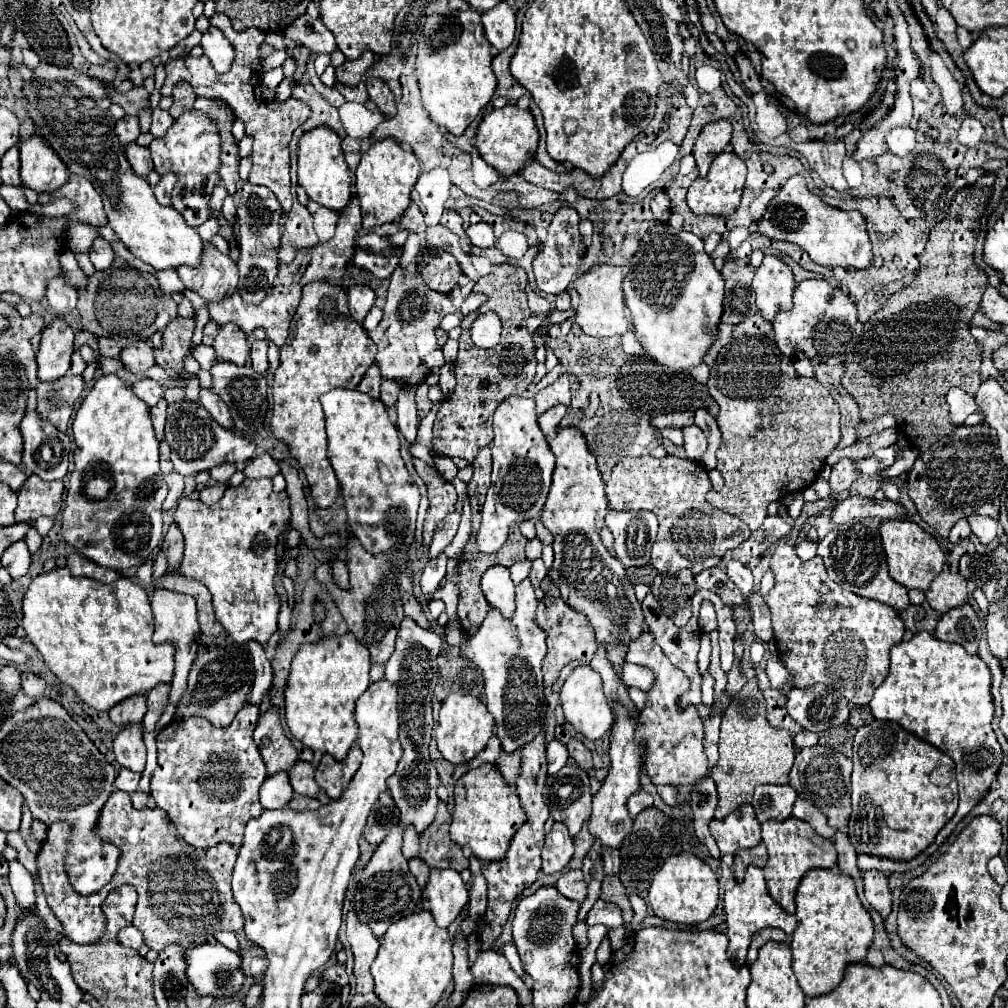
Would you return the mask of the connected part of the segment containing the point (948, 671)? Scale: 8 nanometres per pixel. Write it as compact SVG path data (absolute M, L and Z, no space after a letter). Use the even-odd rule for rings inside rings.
M928 632L914 634L910 640L896 644L890 652L892 664L886 680L876 688L870 702L878 720L890 720L912 732L920 740L936 746L956 762L956 780L960 788L960 806L954 818L938 832L936 840L914 860L894 862L876 856L858 856L860 872L878 870L884 874L908 872L924 864L930 854L950 836L954 826L988 794L990 784L1002 764L1002 748L992 730L994 704L990 694L990 670L980 656L970 656L960 644L940 642Z

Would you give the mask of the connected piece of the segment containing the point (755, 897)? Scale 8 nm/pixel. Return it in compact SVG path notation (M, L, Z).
M748 866L744 882L736 884L730 892L724 894L724 912L726 912L726 924L728 924L728 958L732 960L734 966L746 966L746 952L750 946L750 940L756 932L764 930L764 928L780 928L784 930L788 936L796 930L798 920L794 914L784 912L768 894L766 890L766 882L764 882L764 874L760 868L756 866Z

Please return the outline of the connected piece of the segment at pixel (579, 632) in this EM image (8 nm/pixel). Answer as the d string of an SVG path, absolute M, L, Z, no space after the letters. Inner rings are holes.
M544 598L538 604L536 610L536 624L540 624L540 628L546 632L546 646L548 652L544 656L542 662L542 672L544 672L544 684L552 686L560 674L560 670L572 662L572 660L582 660L584 664L590 664L590 660L594 658L598 644L594 640L594 632L590 630L590 622L588 618L584 618L582 614L574 612L562 598Z

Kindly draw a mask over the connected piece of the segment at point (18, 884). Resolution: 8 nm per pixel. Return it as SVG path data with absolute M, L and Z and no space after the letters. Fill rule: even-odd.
M10 862L10 886L16 896L16 902L20 910L36 910L36 894L34 894L34 884L30 874L20 862Z

